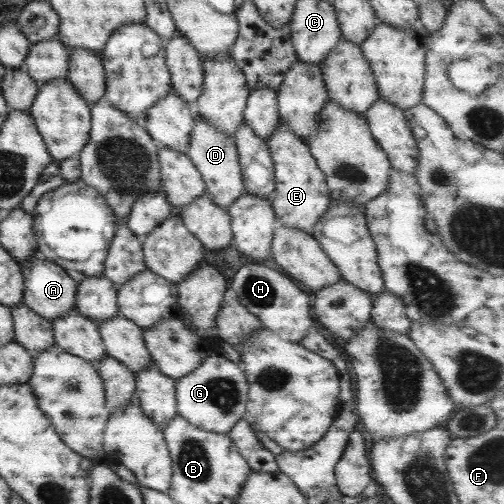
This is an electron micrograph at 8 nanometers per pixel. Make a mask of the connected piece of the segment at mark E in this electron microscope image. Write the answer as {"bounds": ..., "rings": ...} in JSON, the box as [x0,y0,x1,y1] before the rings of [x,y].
{"bounds":[266,122,332,233],"rings":[[[279,122],[266,142],[274,164],[275,187],[270,201],[278,225],[311,233],[313,226],[331,206],[332,200],[324,173],[318,168],[306,142],[296,136],[285,122]]]}

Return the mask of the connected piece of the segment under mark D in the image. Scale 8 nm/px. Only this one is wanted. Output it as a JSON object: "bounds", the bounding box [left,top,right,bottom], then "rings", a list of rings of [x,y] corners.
{"bounds":[186,117,245,209],"rings":[[[202,117],[194,120],[195,123],[188,143],[189,151],[186,154],[200,171],[205,182],[205,194],[212,199],[216,206],[227,209],[245,192],[235,140],[221,132],[219,128],[208,124]]]}

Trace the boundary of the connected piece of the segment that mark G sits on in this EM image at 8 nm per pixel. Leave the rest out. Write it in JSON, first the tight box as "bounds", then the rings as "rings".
{"bounds":[176,352,248,434],"rings":[[[211,352],[196,370],[176,381],[177,414],[202,430],[227,434],[243,417],[248,416],[248,384],[243,368],[222,355]]]}

